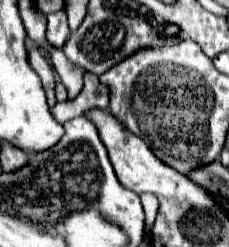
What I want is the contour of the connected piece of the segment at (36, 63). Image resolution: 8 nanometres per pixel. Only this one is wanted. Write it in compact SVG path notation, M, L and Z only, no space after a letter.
M29 44L27 48L27 58L29 58L29 64L31 68L37 72L37 76L41 78L43 82L43 88L47 92L47 102L49 106L53 106L57 100L55 100L55 74L53 74L53 68L49 64L49 60L41 54L41 50L33 44Z

